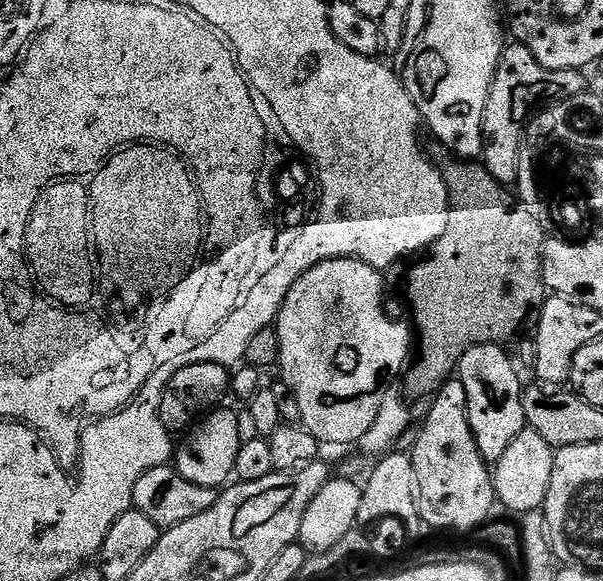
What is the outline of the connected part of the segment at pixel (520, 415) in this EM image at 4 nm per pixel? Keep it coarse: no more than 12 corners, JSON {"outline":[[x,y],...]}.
{"outline":[[502,345],[460,359],[476,447],[488,463],[527,428],[524,384]]}

